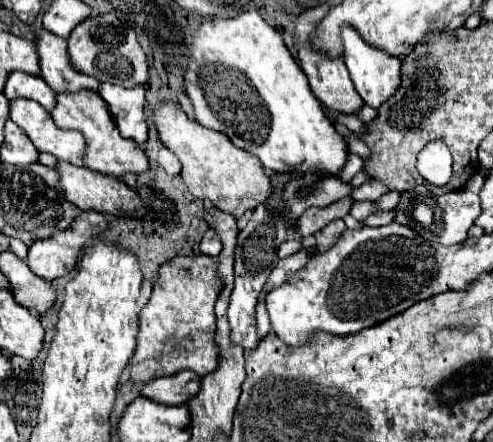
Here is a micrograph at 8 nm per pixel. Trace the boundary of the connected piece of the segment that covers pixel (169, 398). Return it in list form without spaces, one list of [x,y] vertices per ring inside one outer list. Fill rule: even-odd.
[[[180,371],[148,381],[142,389],[142,395],[164,405],[184,405],[192,399],[192,395],[198,395],[198,391],[200,377],[194,375],[194,371]]]

